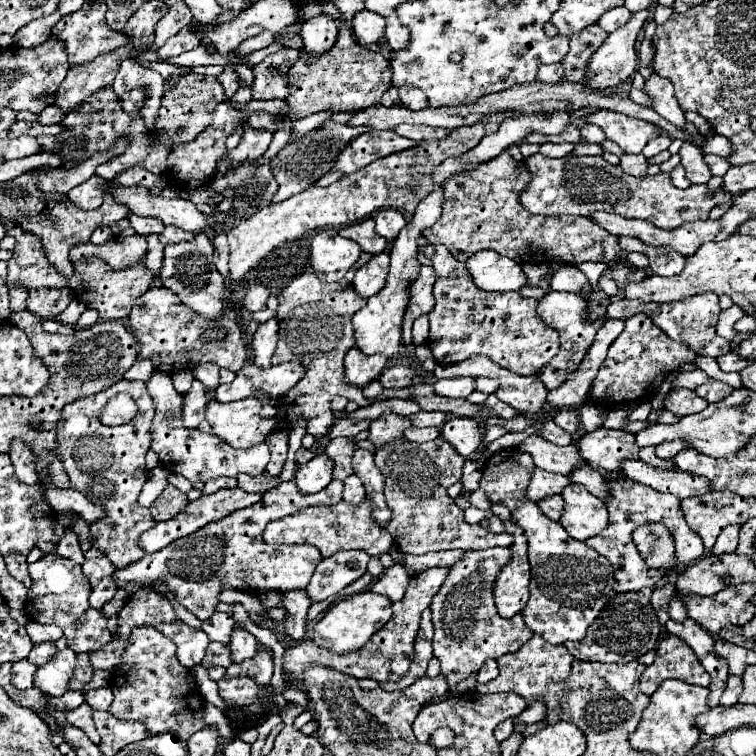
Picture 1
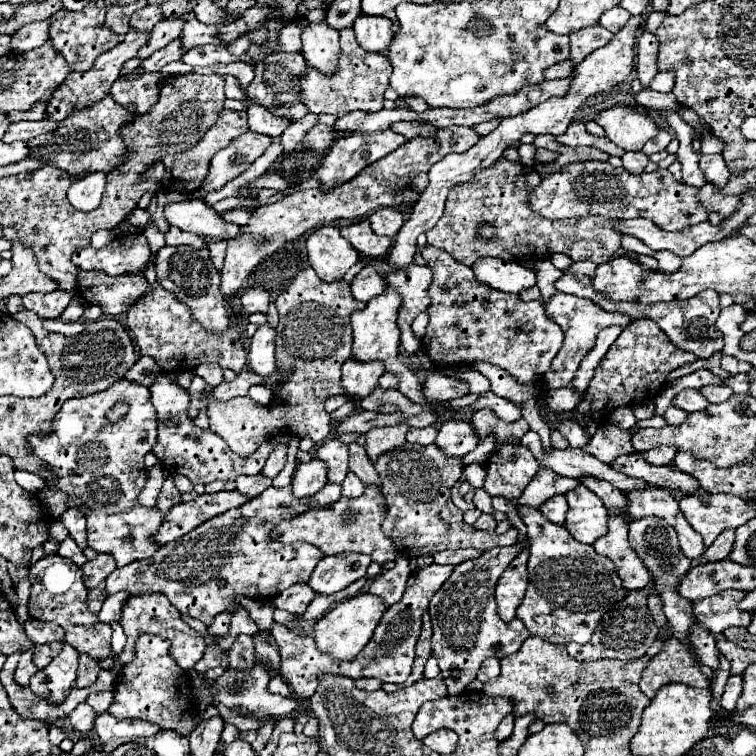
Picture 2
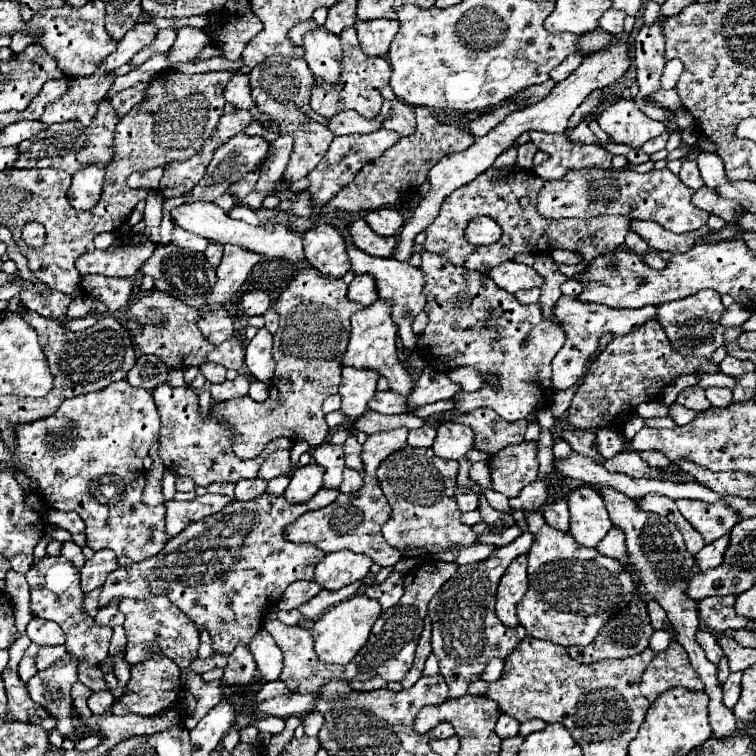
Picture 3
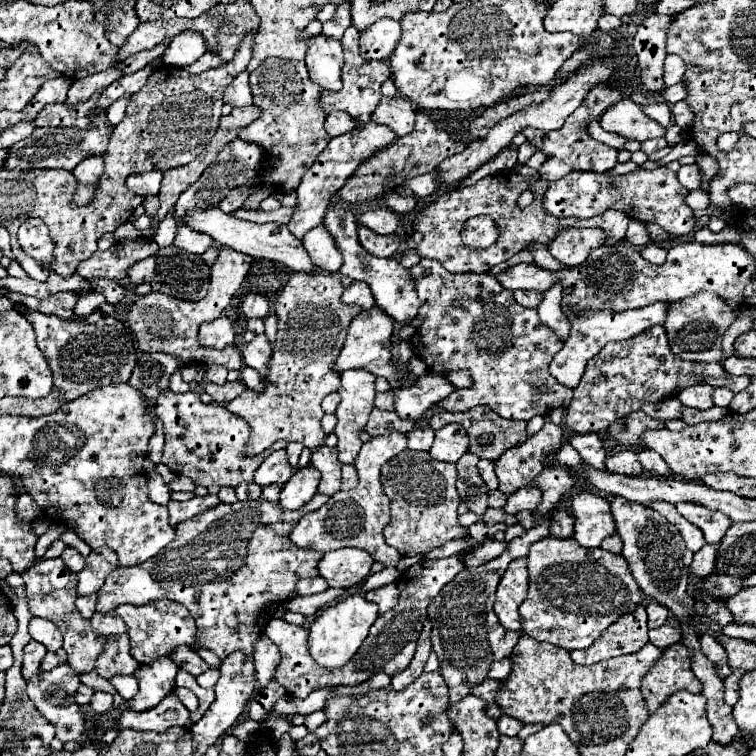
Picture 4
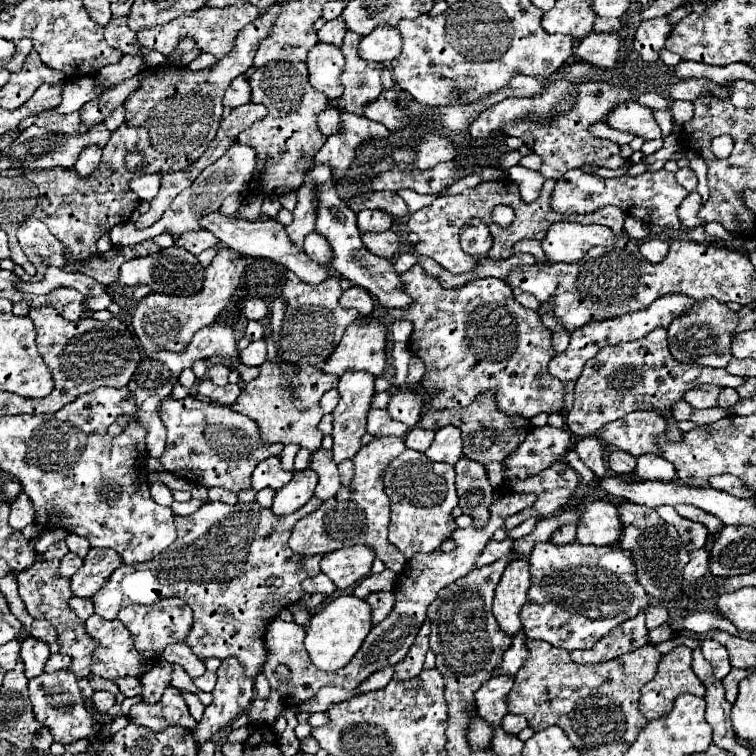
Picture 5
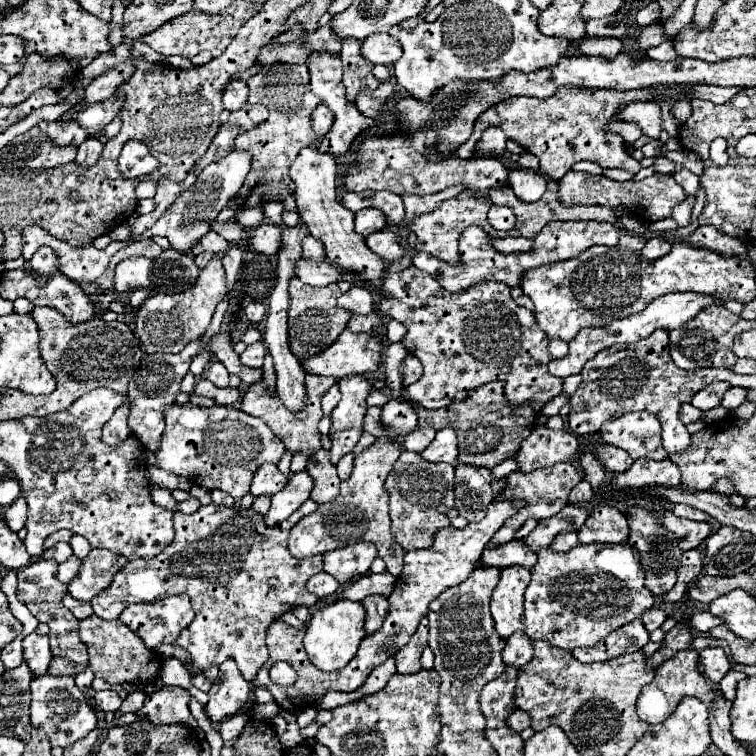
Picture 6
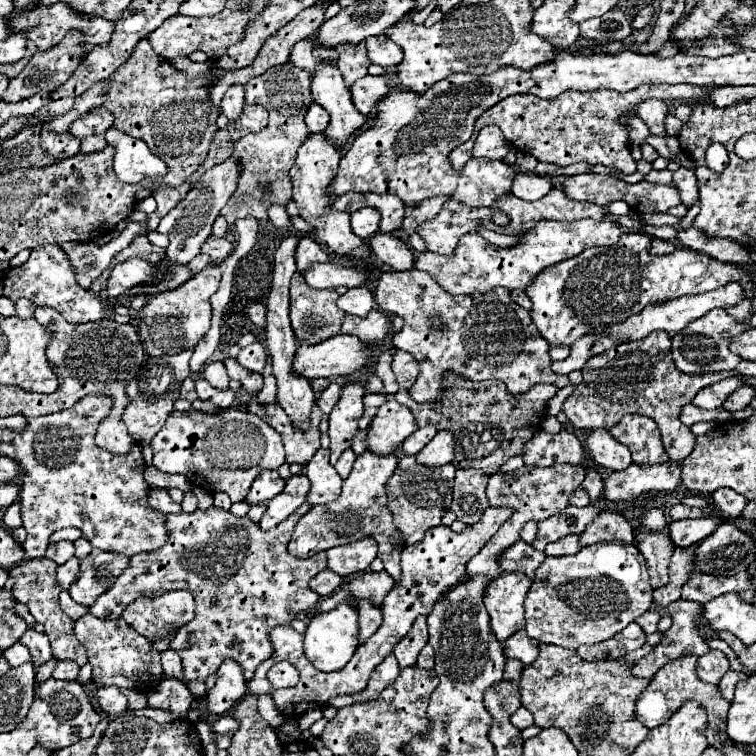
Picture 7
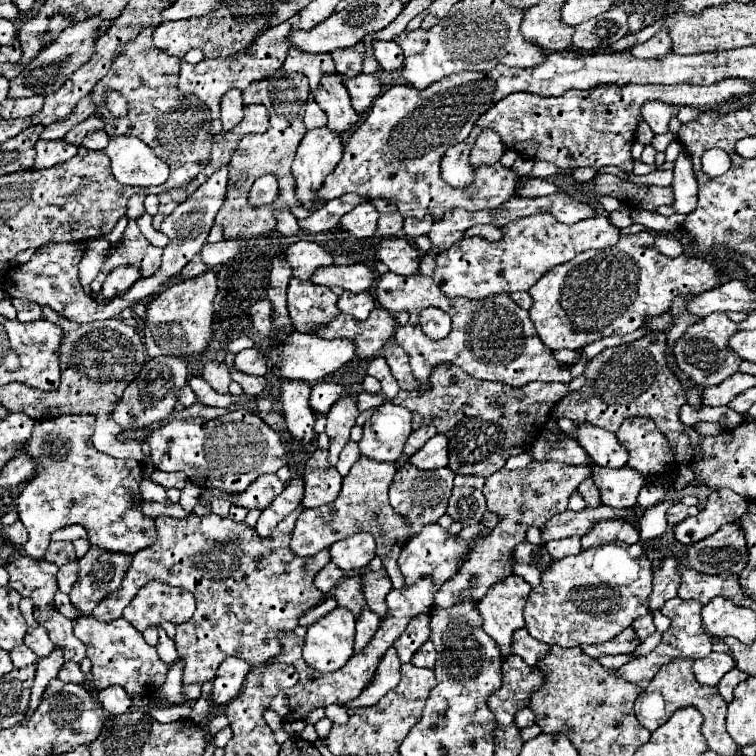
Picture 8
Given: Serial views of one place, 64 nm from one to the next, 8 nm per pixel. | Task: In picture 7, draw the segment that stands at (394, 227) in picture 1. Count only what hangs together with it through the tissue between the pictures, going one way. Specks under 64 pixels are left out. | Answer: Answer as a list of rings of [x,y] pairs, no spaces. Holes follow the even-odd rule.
[[[360,208],[352,212],[352,230],[360,238],[368,238],[370,234],[378,232],[380,212],[376,208]]]

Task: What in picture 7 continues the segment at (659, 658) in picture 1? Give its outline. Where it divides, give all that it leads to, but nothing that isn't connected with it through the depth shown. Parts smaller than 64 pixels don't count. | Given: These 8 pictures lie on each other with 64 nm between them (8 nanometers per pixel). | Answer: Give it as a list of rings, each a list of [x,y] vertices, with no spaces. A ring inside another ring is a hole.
[[[688,654],[688,656],[680,656],[680,658],[670,660],[668,664],[664,664],[654,674],[654,678],[650,680],[650,684],[642,690],[642,694],[638,696],[638,700],[636,700],[636,718],[644,726],[648,726],[648,728],[656,728],[656,726],[664,724],[686,700],[696,700],[708,712],[708,720],[710,720],[708,730],[706,730],[708,742],[714,748],[722,750],[722,744],[716,740],[716,734],[718,734],[718,730],[724,730],[726,728],[726,714],[728,714],[730,702],[720,694],[720,690],[714,684],[706,684],[706,682],[702,682],[698,678],[698,674],[696,674],[696,662],[698,662],[698,656]]]

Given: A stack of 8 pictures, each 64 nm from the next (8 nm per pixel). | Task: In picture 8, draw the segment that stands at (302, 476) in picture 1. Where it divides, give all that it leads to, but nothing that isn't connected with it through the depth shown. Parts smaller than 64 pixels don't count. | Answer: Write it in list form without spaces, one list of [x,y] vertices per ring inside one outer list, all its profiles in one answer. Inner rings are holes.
[[[294,478],[286,484],[284,492],[280,496],[274,498],[274,502],[262,512],[258,524],[256,524],[256,532],[260,538],[268,538],[268,534],[272,534],[272,530],[276,528],[276,524],[280,520],[284,520],[292,510],[296,510],[300,506],[304,498],[304,480],[302,478]]]

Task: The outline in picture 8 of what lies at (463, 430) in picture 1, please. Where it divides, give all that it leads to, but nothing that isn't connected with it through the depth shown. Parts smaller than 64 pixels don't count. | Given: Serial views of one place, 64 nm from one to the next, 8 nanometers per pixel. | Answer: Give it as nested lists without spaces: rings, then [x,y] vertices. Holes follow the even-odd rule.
[[[436,434],[430,438],[414,456],[408,458],[414,466],[422,470],[436,470],[448,464],[448,438],[444,434]]]

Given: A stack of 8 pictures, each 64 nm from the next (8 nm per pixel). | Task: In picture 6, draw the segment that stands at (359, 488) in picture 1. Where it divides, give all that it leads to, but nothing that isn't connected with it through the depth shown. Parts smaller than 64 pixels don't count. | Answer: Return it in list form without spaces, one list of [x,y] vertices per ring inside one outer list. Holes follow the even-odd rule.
[[[346,454],[346,456],[336,464],[340,480],[348,480],[348,478],[350,478],[350,474],[352,474],[352,462],[354,462],[354,454]]]

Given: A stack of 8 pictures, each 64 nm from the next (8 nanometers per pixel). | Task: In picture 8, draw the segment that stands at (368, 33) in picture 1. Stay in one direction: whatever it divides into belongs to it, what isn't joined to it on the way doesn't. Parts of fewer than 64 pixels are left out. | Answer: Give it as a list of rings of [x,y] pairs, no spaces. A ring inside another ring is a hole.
[[[372,40],[372,56],[378,60],[382,72],[386,74],[398,74],[402,70],[404,54],[396,42]]]

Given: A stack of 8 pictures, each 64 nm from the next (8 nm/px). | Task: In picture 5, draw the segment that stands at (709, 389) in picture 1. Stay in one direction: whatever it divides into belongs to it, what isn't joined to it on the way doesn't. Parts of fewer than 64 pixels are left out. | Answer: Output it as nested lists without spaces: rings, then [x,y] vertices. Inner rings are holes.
[[[724,388],[718,394],[718,406],[722,406],[722,408],[732,408],[738,400],[740,400],[740,396],[738,396],[738,392],[734,388]]]

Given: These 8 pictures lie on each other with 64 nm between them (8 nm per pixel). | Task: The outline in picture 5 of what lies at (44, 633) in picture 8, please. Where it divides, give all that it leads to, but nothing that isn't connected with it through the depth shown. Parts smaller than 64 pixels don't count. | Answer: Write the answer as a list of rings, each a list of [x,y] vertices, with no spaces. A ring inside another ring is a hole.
[[[26,638],[22,642],[22,650],[20,650],[20,656],[22,656],[22,662],[24,662],[24,674],[26,678],[34,678],[38,674],[44,672],[44,664],[46,664],[46,658],[50,656],[50,650],[48,650],[48,644],[42,642],[42,640],[36,640],[36,638]]]

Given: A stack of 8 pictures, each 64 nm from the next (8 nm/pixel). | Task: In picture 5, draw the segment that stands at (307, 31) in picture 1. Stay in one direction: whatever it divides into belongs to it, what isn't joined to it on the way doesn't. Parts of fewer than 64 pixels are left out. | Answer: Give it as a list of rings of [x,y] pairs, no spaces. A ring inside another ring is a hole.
[[[318,42],[314,48],[310,48],[306,64],[310,74],[310,84],[316,90],[324,92],[328,100],[342,96],[340,74],[344,70],[344,56],[340,46]]]

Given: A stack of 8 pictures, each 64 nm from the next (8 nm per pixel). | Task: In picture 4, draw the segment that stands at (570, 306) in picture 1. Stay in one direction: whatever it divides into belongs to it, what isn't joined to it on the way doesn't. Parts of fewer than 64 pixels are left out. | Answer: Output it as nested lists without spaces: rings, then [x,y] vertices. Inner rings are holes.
[[[650,304],[646,308],[640,310],[624,310],[624,312],[612,312],[612,310],[564,310],[564,316],[570,320],[570,336],[564,344],[564,348],[554,356],[554,360],[550,362],[550,374],[558,380],[558,384],[566,386],[566,388],[576,388],[582,372],[588,364],[588,360],[592,360],[608,342],[620,342],[620,340],[628,340],[634,334],[640,334],[642,330],[662,324],[666,318],[666,306],[668,304]]]

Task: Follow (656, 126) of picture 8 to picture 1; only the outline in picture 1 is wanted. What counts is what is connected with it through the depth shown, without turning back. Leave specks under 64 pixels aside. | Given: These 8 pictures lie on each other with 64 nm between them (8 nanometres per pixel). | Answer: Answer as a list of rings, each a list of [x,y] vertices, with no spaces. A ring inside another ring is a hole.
[[[596,110],[586,116],[586,122],[600,126],[606,138],[616,142],[626,154],[640,154],[650,140],[660,136],[660,130],[656,126],[610,110]]]

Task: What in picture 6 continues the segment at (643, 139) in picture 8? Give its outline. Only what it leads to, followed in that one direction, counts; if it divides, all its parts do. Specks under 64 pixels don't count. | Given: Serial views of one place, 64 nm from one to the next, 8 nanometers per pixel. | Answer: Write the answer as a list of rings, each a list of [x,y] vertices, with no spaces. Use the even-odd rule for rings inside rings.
[[[616,118],[612,122],[608,122],[608,126],[604,126],[604,128],[608,132],[612,132],[612,134],[622,136],[622,140],[626,144],[634,144],[642,136],[642,130],[636,124],[632,124],[632,122],[618,122]]]

